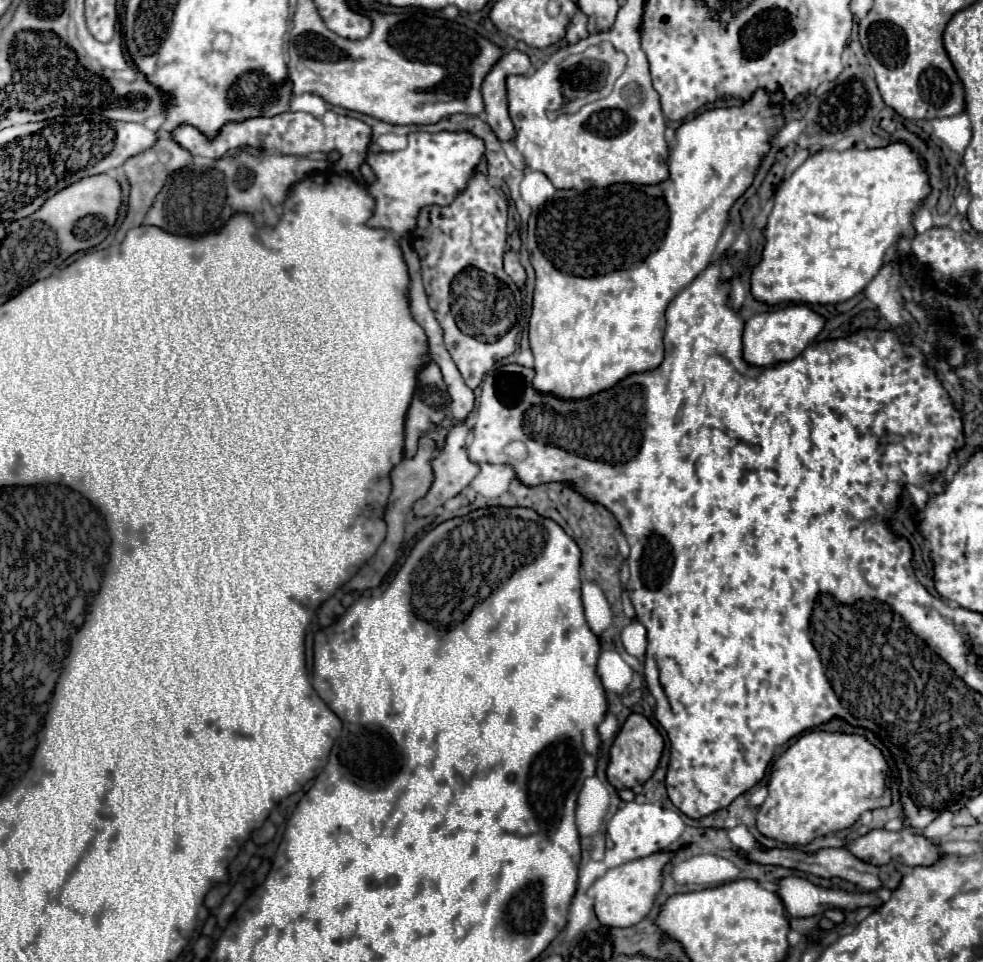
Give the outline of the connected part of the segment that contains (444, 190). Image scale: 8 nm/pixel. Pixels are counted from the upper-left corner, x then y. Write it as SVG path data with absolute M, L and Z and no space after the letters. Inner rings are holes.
M415 132L409 134L409 146L399 152L371 152L367 156L369 166L377 174L377 180L369 184L369 192L375 198L375 214L367 222L371 228L385 228L399 238L407 236L415 224L417 214L429 204L451 204L457 192L465 190L467 180L473 176L475 166L483 158L485 144L469 132Z

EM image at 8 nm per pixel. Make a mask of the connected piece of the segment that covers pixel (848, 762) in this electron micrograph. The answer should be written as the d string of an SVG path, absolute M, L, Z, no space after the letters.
M811 730L799 736L773 764L769 778L769 798L759 806L757 828L763 836L785 844L809 844L829 832L853 826L865 810L887 806L885 756L861 734Z

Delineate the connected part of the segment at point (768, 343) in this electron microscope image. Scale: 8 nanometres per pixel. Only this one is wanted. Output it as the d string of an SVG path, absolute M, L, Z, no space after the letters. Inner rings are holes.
M789 304L783 308L755 314L745 322L743 356L749 364L755 366L773 366L777 362L793 360L815 340L815 336L823 330L823 326L825 318L805 304Z

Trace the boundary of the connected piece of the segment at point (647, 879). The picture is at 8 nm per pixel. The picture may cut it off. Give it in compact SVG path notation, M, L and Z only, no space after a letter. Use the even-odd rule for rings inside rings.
M655 852L653 856L615 866L605 876L595 880L595 884L587 890L587 896L593 900L597 920L607 928L629 928L641 922L655 904L655 898L663 884L663 868L673 856L673 852Z

